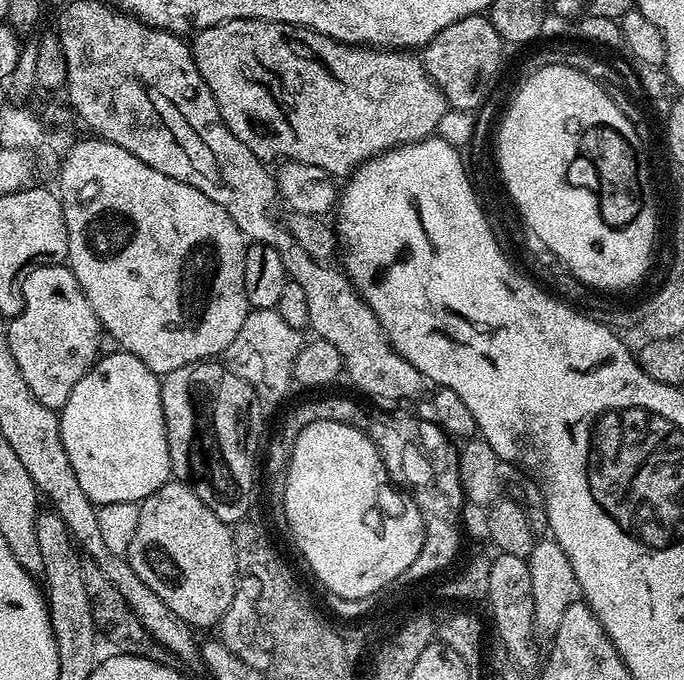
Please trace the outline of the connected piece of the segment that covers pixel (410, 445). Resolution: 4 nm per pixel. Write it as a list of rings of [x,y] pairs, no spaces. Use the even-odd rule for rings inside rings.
[[[376,412],[371,416],[372,413],[366,420],[367,434],[376,443],[384,469],[388,471],[388,476],[397,489],[408,493],[426,486],[428,482],[434,482],[434,462],[438,462],[438,450],[446,452],[444,443],[450,439],[448,433],[431,419],[428,421],[419,420],[416,416],[395,416],[392,412]]]

